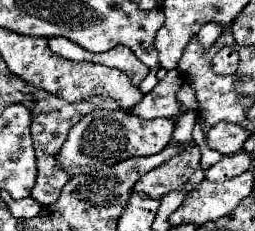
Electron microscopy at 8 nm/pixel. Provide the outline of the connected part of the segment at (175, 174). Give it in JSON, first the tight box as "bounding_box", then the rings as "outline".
{"bounding_box":[135,145,199,199],"outline":[[[187,145],[181,153],[177,153],[171,161],[165,161],[163,165],[151,169],[151,173],[145,173],[135,183],[135,191],[145,193],[147,197],[159,199],[171,189],[179,189],[187,183],[187,179],[193,175],[195,169],[199,169],[199,147]]]}

